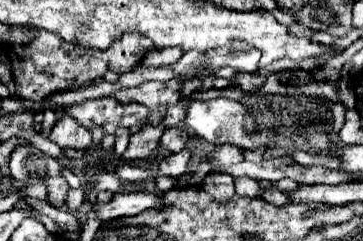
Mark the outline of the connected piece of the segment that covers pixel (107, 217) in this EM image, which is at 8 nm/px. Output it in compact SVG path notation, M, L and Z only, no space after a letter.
M151 191L115 193L115 197L107 205L99 207L99 215L101 215L103 223L125 217L125 215L139 215L141 211L161 207L161 203L157 203L157 199L161 199L161 197Z

